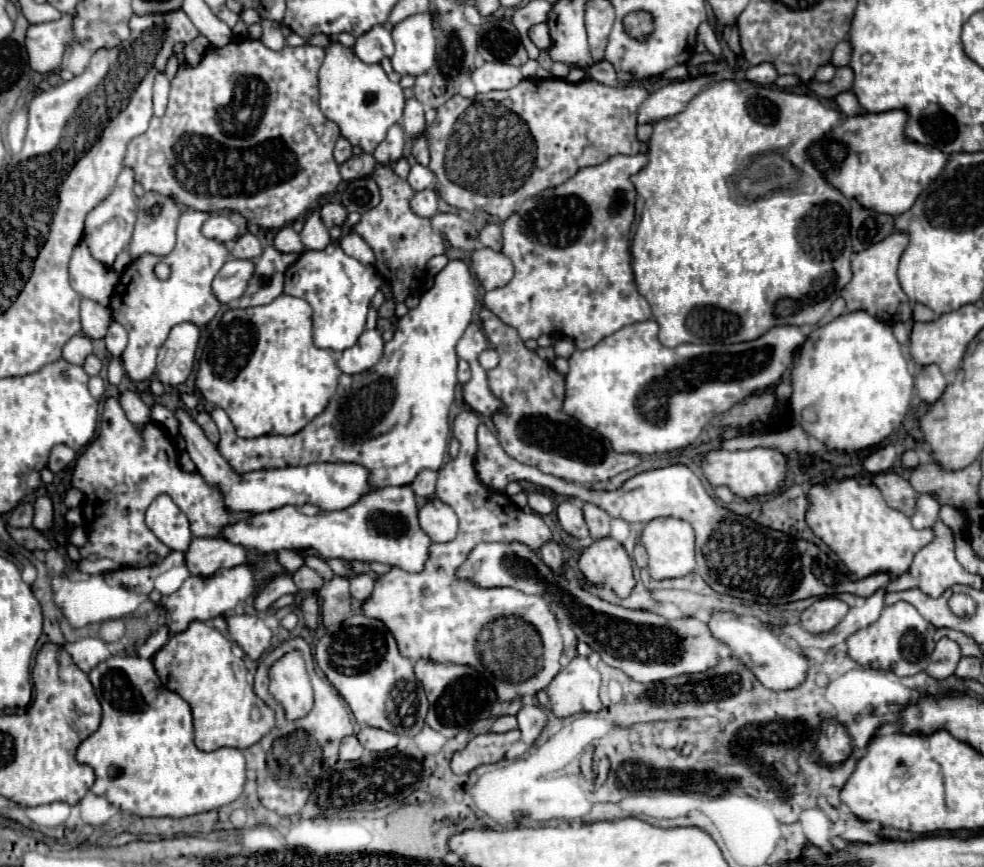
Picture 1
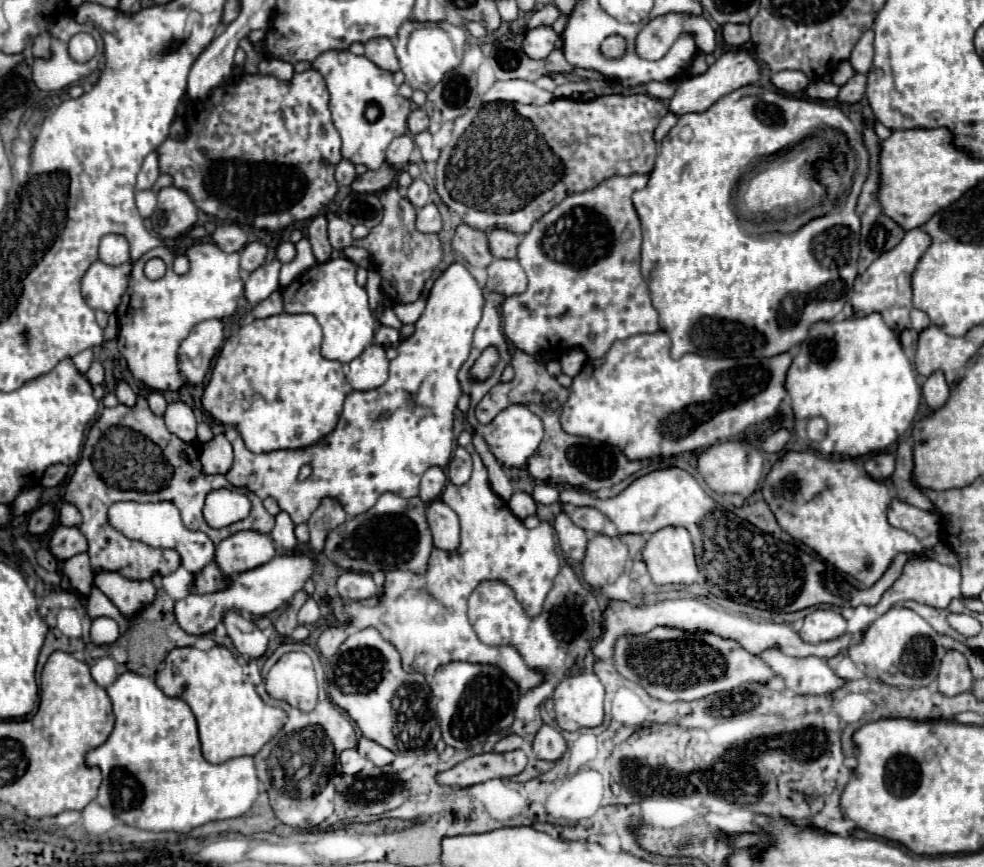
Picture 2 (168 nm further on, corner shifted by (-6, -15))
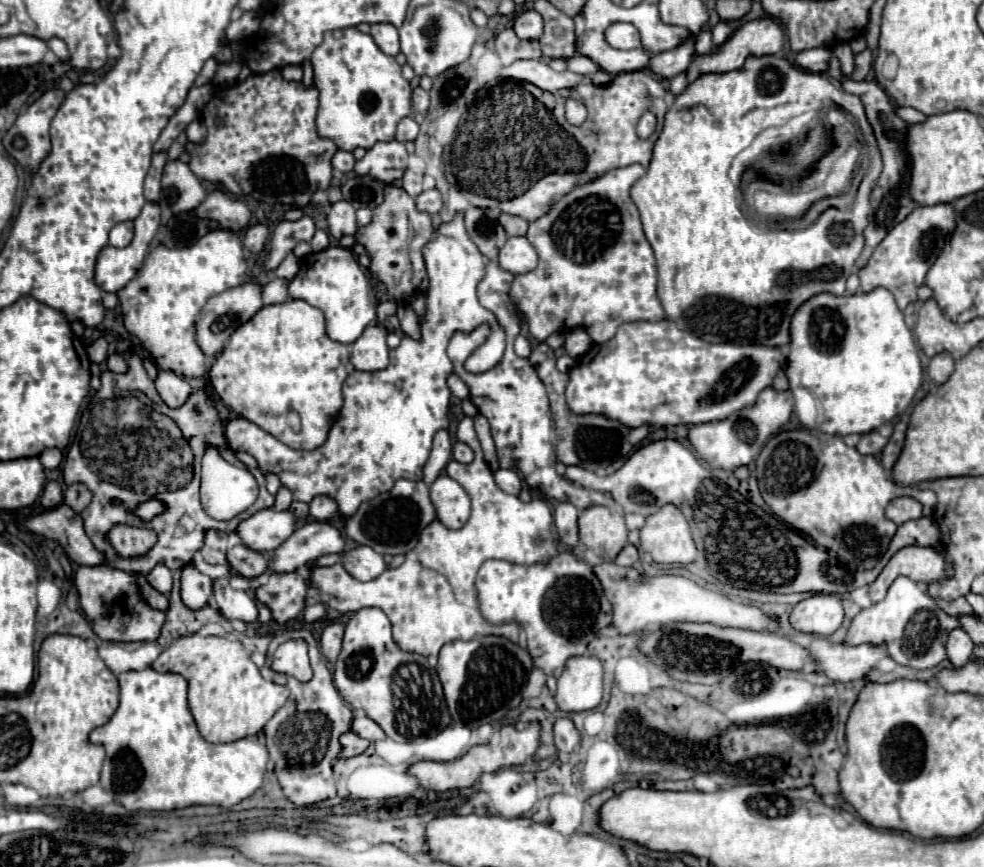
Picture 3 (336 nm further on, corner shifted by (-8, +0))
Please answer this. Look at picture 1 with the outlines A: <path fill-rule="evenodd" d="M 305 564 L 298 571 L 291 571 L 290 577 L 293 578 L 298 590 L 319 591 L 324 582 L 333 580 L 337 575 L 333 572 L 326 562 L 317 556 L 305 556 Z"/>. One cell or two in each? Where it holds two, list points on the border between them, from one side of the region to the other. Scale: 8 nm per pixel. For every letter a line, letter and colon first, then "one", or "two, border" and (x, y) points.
A: two, border (304, 565), (312, 568), (324, 581)

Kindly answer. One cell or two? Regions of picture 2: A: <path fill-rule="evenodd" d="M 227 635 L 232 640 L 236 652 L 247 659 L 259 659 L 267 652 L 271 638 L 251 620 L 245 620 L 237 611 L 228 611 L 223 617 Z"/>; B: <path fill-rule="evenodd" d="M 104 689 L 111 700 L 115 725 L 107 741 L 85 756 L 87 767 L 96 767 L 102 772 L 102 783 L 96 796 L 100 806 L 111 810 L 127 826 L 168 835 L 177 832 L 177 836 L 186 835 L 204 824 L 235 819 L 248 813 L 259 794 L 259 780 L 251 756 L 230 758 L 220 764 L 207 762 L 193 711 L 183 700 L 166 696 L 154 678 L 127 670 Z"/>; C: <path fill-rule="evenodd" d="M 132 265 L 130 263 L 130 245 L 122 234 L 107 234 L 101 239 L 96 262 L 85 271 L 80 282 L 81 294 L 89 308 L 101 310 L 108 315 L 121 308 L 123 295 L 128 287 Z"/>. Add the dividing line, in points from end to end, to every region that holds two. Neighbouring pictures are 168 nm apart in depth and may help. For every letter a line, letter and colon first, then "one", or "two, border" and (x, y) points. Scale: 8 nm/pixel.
A: one
B: one
C: two, border (97, 259), (109, 265), (129, 262)

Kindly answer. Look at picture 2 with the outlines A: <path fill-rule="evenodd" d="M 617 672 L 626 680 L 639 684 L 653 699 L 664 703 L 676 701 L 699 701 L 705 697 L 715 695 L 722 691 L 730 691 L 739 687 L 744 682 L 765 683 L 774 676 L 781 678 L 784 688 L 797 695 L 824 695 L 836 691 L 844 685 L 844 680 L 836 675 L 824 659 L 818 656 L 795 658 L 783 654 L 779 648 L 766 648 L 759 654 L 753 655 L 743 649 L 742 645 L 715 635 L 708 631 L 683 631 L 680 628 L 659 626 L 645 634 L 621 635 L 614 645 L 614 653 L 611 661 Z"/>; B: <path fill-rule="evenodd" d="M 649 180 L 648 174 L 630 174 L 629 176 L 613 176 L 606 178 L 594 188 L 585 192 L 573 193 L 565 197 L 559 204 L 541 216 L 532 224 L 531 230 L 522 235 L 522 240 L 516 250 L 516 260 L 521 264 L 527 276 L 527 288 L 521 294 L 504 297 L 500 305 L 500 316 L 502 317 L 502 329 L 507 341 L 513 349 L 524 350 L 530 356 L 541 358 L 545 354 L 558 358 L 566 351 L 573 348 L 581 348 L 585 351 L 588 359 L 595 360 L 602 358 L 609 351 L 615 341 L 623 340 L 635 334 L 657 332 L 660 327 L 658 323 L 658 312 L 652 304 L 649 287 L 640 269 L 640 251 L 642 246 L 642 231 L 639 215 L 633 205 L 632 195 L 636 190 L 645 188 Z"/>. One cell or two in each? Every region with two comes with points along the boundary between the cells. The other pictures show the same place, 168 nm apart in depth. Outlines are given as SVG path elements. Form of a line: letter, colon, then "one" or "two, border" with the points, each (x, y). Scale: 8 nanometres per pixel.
A: two, border (755, 655), (766, 665), (775, 675)
B: one

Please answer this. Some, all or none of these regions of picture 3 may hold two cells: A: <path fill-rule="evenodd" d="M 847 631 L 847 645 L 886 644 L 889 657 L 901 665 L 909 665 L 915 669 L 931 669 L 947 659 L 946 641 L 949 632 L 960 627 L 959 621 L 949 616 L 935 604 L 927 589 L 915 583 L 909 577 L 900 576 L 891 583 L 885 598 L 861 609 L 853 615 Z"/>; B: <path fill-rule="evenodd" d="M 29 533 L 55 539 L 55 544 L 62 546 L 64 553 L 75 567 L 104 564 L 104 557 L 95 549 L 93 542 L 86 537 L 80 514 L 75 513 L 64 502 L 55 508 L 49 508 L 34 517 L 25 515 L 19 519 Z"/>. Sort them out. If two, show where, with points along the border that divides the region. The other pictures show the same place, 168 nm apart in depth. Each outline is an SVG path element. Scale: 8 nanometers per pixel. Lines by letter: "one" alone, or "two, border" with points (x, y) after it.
A: one
B: one

